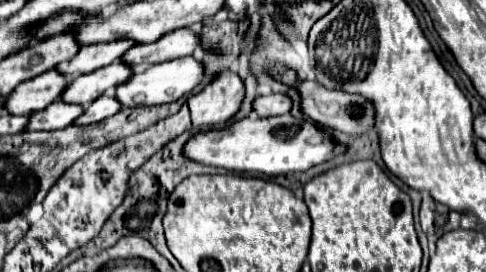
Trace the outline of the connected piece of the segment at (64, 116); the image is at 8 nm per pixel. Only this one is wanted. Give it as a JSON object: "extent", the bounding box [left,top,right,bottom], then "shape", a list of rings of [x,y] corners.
{"extent":[27,100,83,132],"shape":[[[55,100],[51,102],[47,108],[31,112],[29,114],[29,122],[27,122],[27,132],[31,130],[61,130],[73,124],[73,120],[83,114],[83,108],[77,104],[65,104],[63,100]]]}

